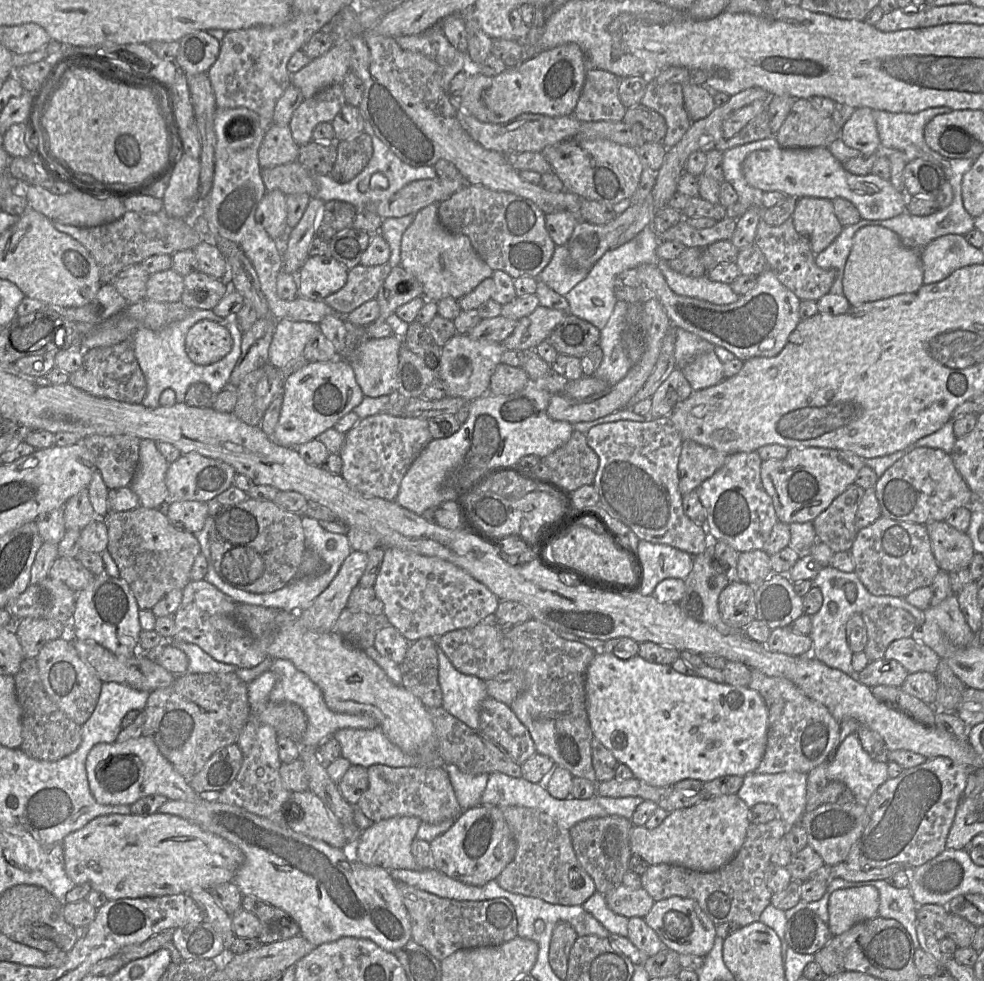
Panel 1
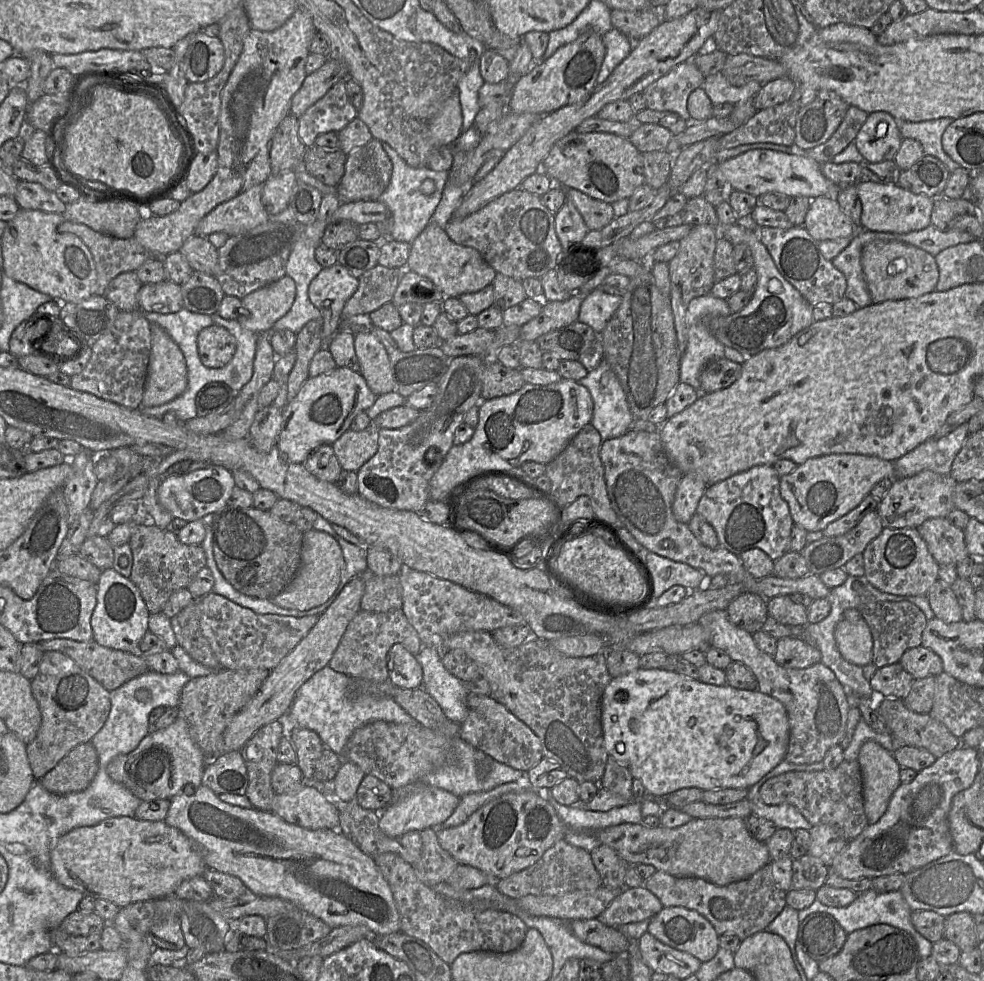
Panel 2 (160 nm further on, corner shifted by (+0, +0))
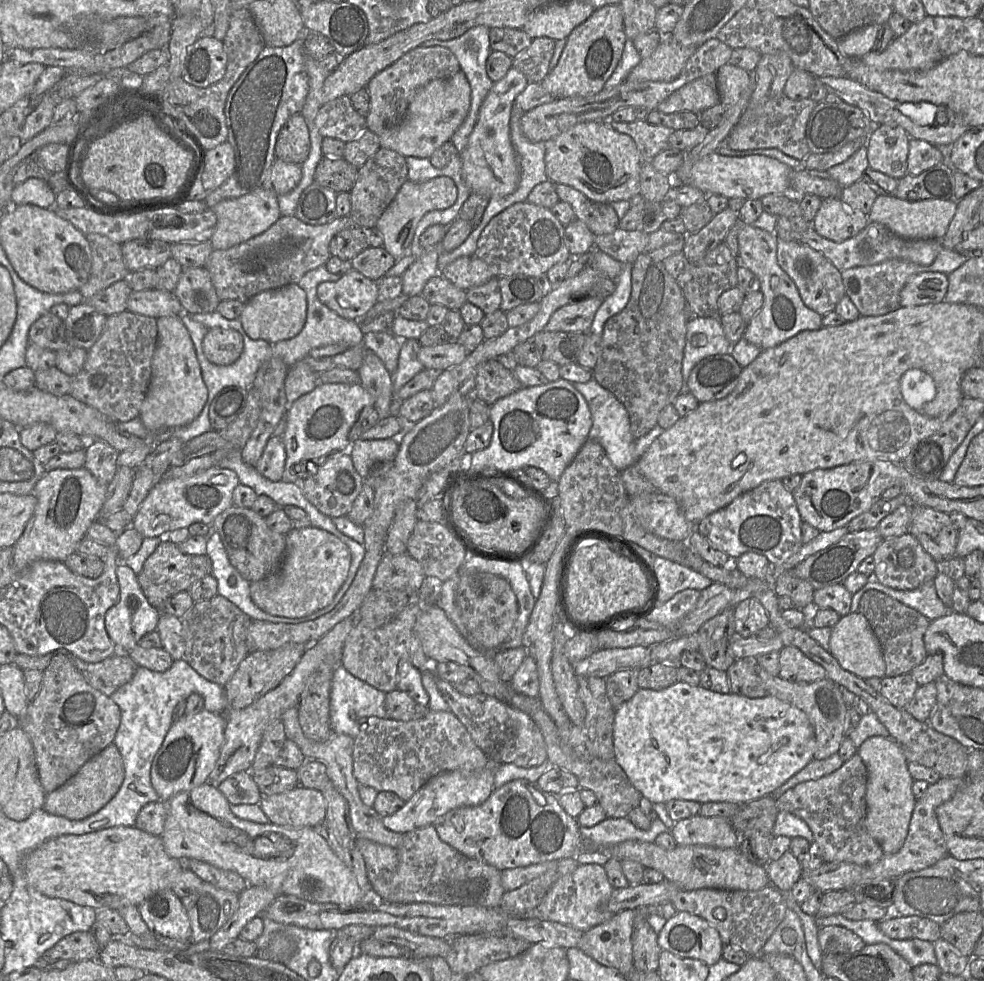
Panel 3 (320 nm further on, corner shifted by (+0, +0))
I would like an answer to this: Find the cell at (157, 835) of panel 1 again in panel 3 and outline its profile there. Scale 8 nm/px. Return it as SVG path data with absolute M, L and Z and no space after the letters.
M115 826L82 835L49 839L23 860L28 884L50 898L61 898L94 909L122 910L138 906L157 891L170 889L185 862L170 857L161 836L136 826Z

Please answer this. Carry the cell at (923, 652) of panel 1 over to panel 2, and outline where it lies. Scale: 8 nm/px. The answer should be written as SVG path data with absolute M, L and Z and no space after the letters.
M922 645L906 650L899 663L914 679L937 676L944 672L941 658Z

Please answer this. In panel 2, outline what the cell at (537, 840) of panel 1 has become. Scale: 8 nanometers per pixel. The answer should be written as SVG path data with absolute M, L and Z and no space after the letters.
M565 839L557 841L532 866L497 882L497 889L507 897L560 896L576 891L591 891L601 886L601 878L589 852L570 845Z

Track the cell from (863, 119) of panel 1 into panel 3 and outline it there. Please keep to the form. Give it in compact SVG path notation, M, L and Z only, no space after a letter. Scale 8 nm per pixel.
M875 125L866 143L869 167L898 180L909 174L910 139L901 126Z

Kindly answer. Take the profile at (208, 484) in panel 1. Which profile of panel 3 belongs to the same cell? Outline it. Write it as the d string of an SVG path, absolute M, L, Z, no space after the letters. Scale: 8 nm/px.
M211 467L190 476L162 479L149 492L132 520L131 527L144 538L165 538L174 530L193 523L211 525L214 519L233 505L233 492L240 484L230 469Z

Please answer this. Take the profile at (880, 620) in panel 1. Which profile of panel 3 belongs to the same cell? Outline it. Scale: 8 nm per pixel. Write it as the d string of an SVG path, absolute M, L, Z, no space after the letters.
M876 589L867 590L863 594L859 612L866 617L880 642L886 665L885 676L895 677L910 673L926 659L928 653L924 636L931 621L920 612Z

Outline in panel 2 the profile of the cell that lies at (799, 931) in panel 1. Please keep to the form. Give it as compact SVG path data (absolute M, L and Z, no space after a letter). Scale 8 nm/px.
M813 913L799 924L796 947L801 945L803 951L818 963L837 954L844 946L847 933L829 914Z

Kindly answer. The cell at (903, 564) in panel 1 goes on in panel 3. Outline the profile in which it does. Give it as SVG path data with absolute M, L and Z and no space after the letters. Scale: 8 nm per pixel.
M909 532L897 537L889 537L882 540L873 554L875 564L873 577L881 584L902 591L917 589L928 581L934 580L942 571L921 543Z

